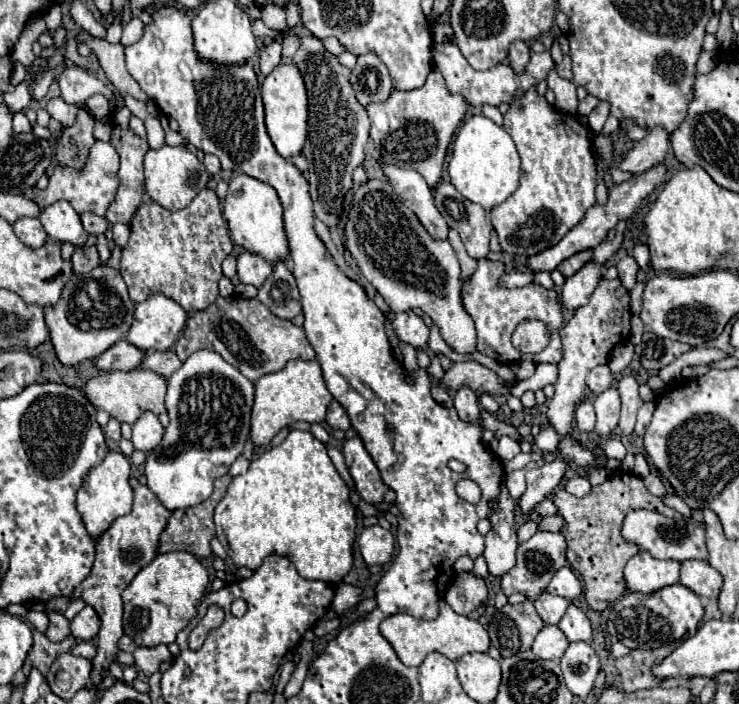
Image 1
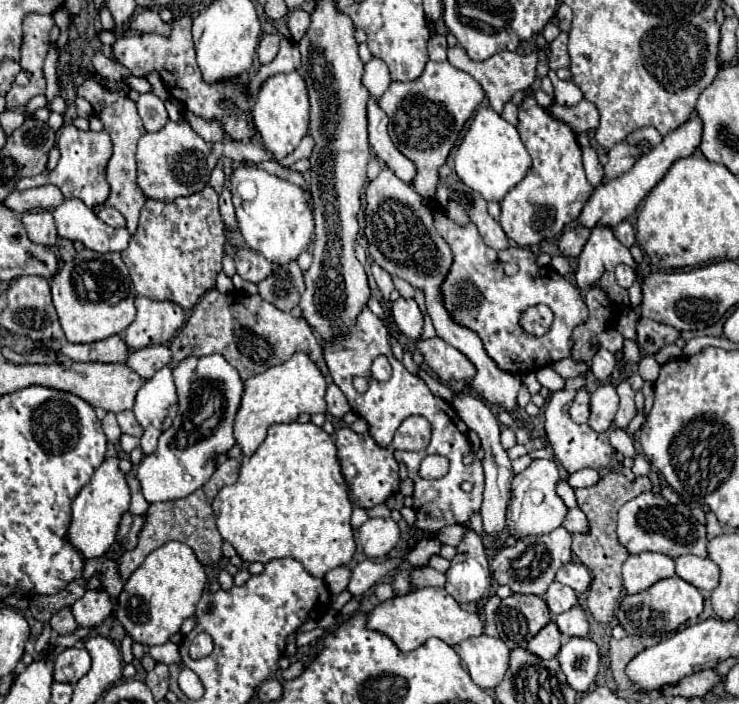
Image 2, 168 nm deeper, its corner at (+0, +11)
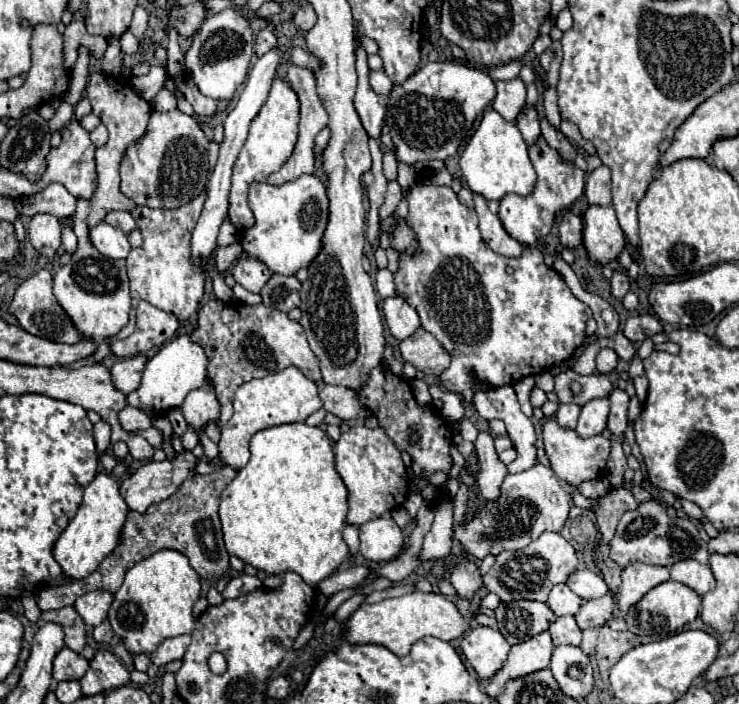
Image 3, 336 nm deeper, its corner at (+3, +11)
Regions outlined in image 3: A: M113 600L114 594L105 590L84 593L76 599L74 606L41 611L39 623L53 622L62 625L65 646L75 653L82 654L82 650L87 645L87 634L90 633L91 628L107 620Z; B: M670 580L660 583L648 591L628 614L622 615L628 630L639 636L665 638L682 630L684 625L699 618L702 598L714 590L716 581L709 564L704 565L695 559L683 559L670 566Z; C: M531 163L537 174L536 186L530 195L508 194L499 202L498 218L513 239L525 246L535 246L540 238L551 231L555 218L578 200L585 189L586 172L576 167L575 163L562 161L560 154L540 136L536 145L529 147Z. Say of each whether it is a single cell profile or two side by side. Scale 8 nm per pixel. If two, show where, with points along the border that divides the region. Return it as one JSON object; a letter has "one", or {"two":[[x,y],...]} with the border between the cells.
{"A":{"two":[[73,606],[77,614],[90,628]]},"B":{"two":[[670,580],[682,582],[700,596]]},"C":"one"}

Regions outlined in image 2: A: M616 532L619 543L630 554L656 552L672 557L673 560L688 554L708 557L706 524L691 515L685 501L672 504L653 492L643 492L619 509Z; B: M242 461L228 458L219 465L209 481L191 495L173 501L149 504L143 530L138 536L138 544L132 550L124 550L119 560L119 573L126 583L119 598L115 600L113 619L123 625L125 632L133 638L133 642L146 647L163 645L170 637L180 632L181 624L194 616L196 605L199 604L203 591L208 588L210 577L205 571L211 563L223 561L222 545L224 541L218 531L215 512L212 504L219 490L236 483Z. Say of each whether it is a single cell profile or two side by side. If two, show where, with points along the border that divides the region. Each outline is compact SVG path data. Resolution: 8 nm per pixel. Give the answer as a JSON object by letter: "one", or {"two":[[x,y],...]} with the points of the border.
{"A":"one","B":{"two":[[207,567],[184,542],[169,540],[155,548],[130,573],[126,580]]}}

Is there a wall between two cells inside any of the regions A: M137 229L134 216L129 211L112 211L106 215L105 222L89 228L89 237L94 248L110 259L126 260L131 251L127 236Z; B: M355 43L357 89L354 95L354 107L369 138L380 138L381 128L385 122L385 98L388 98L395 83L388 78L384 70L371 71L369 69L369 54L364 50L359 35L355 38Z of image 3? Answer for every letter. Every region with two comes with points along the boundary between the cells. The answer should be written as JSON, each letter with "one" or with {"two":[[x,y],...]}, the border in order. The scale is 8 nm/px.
{"A":{"two":[[105,222],[119,228],[127,235]]},"B":{"two":[[371,71],[368,74],[369,84],[375,92],[384,98]]}}

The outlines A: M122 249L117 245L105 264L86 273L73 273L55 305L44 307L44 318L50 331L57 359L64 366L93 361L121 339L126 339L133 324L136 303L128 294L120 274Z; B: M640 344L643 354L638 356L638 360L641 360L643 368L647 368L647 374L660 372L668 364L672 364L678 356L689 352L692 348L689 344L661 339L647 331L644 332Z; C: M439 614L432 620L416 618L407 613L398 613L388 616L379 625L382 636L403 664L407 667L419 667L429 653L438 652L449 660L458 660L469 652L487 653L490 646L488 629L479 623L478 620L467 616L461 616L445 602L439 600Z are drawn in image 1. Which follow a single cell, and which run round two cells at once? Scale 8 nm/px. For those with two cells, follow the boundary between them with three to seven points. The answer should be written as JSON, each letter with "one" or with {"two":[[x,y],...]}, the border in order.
{"A":"one","B":"one","C":"one"}

